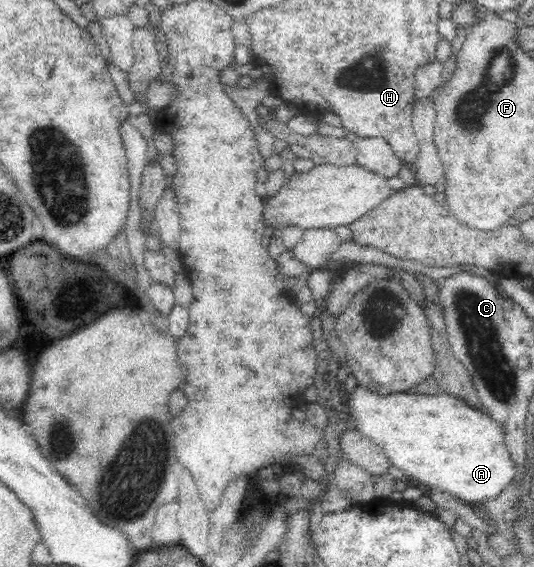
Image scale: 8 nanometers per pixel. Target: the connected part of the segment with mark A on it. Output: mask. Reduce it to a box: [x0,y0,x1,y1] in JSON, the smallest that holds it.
[349,385,517,507]

